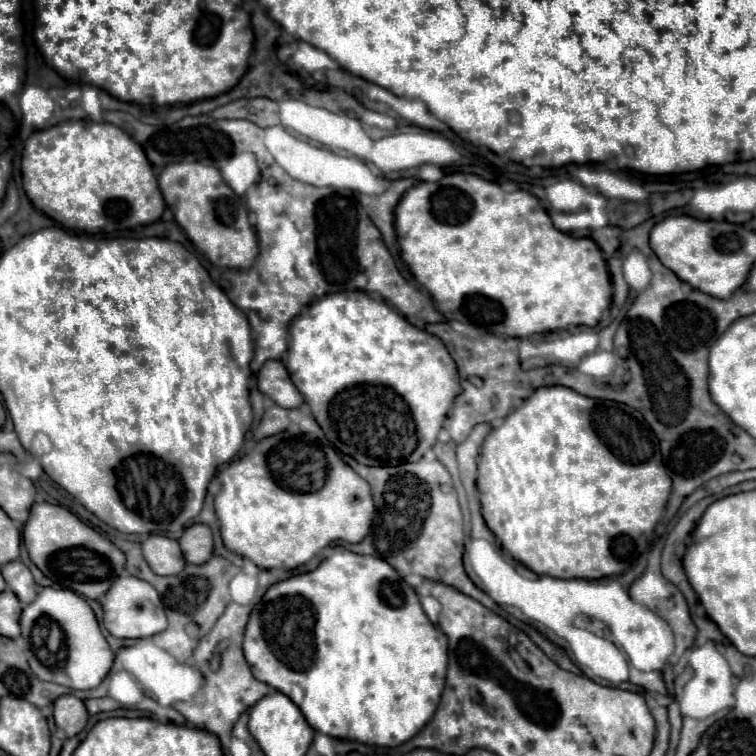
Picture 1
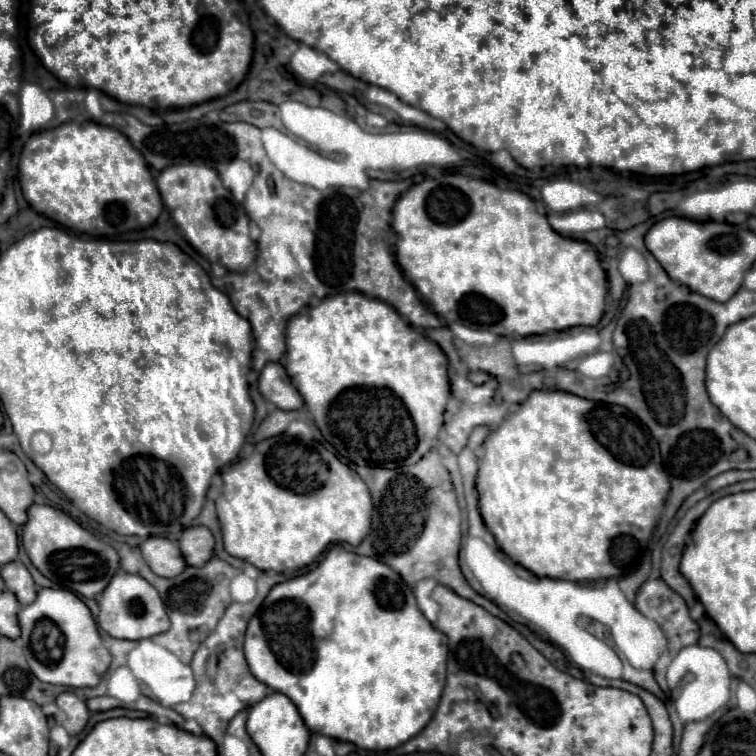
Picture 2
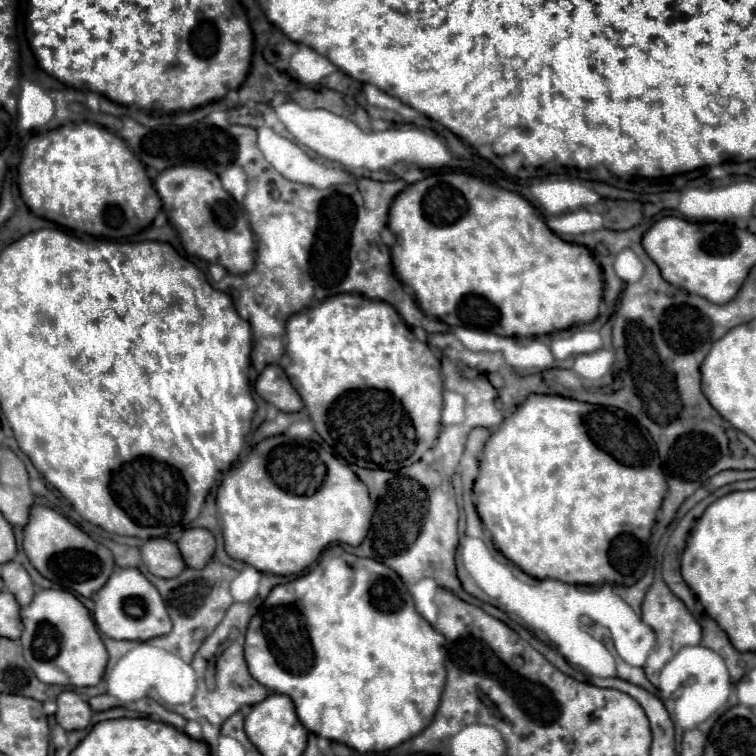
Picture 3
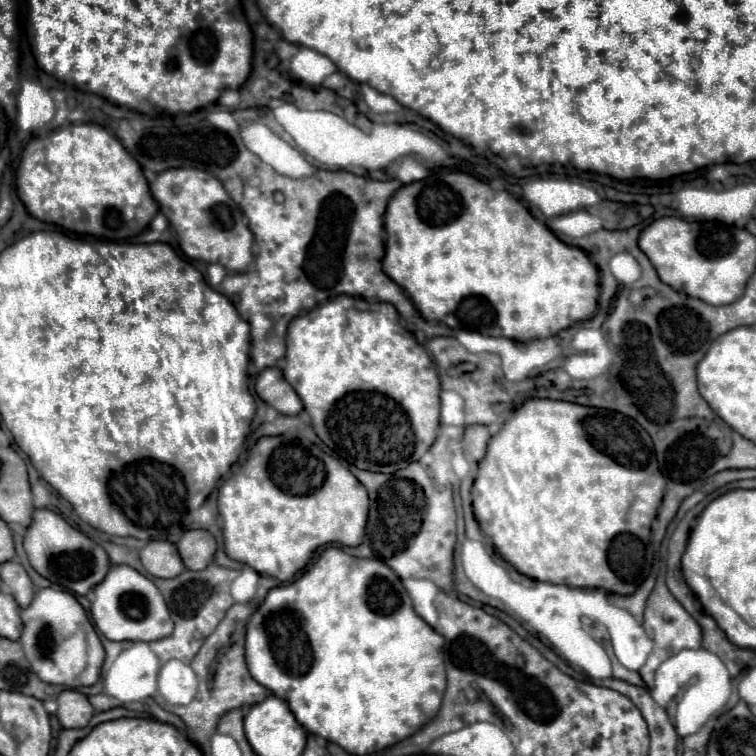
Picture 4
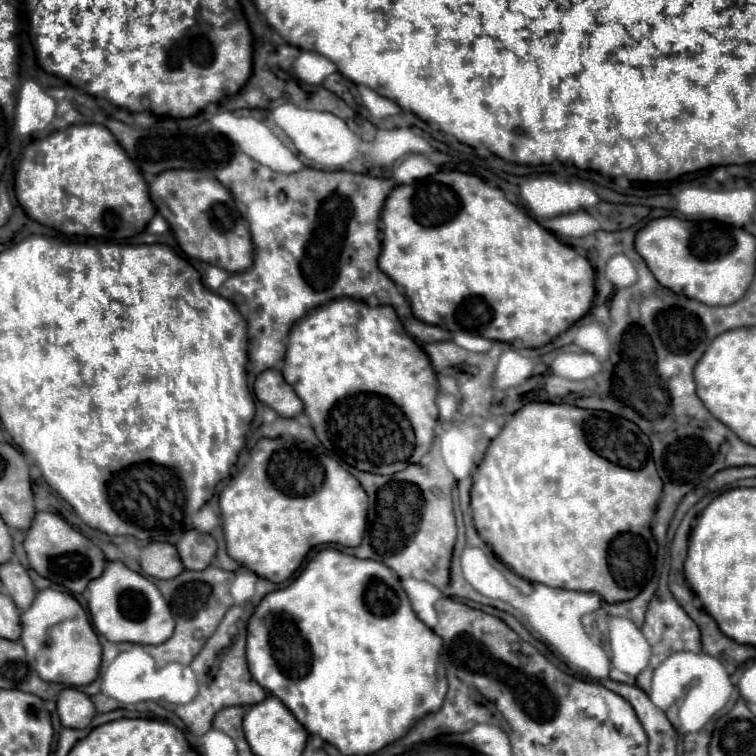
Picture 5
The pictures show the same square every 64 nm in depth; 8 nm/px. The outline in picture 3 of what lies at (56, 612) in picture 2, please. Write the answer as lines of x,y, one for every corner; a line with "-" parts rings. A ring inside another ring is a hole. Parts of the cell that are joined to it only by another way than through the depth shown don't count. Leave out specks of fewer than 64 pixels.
52,588
38,590
34,600
26,608
22,608
20,616
22,616
22,624
24,624
24,632
20,636
20,642
24,648
24,658
40,682
60,684
60,686
76,686
76,688
96,686
100,682
106,662
108,662
108,652
96,632
96,624
90,618
90,612
72,592
52,590
-
42,622
48,622
60,634
58,656
46,656
46,654
32,652
32,640

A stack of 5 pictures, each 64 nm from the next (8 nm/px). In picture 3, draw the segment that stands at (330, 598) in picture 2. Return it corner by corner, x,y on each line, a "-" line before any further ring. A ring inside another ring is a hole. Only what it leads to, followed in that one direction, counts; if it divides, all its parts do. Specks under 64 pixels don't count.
342,546
328,548
322,554
320,562
310,572
272,588
272,592
264,600
260,612
256,616
252,616
252,620
248,624
244,656
246,656
247,666
250,668
250,674
262,686
266,686
278,694
286,694
286,696
290,696
290,700
294,700
298,718
302,720
302,724
306,724
306,728
310,732
324,736
328,740
334,740
334,742
342,742
358,752
384,752
384,750
396,748
398,744
402,744
402,742
410,740
412,736
416,736
418,732
422,732
422,728
426,728
426,724
430,724
430,720
434,718
434,712
438,710
440,696
442,696
444,682
446,682
447,640
416,612
414,600
412,600
408,588
404,586
404,582
400,580
400,576
392,568
388,568
386,564
382,564
374,558
360,558
360,556
344,552

